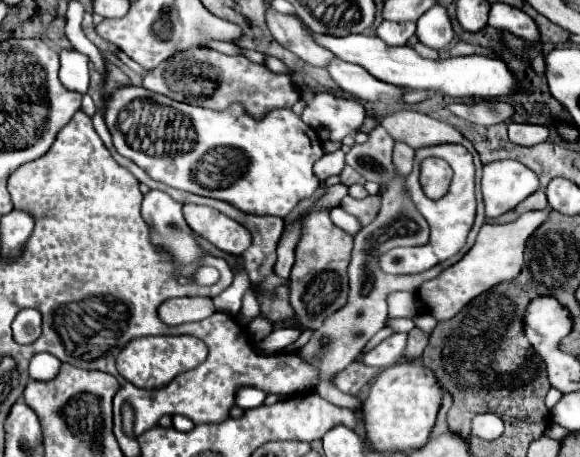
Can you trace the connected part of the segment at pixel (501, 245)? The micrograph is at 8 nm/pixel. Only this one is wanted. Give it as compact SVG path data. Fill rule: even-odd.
M547 209L527 211L511 223L501 223L501 225L485 223L477 235L477 243L467 251L467 255L459 263L445 269L437 279L423 283L423 287L419 289L419 297L425 309L431 311L431 315L437 317L437 321L447 321L455 317L477 295L485 293L487 289L503 281L513 281L523 267L523 251L527 239L547 219L547 215L549 215Z

